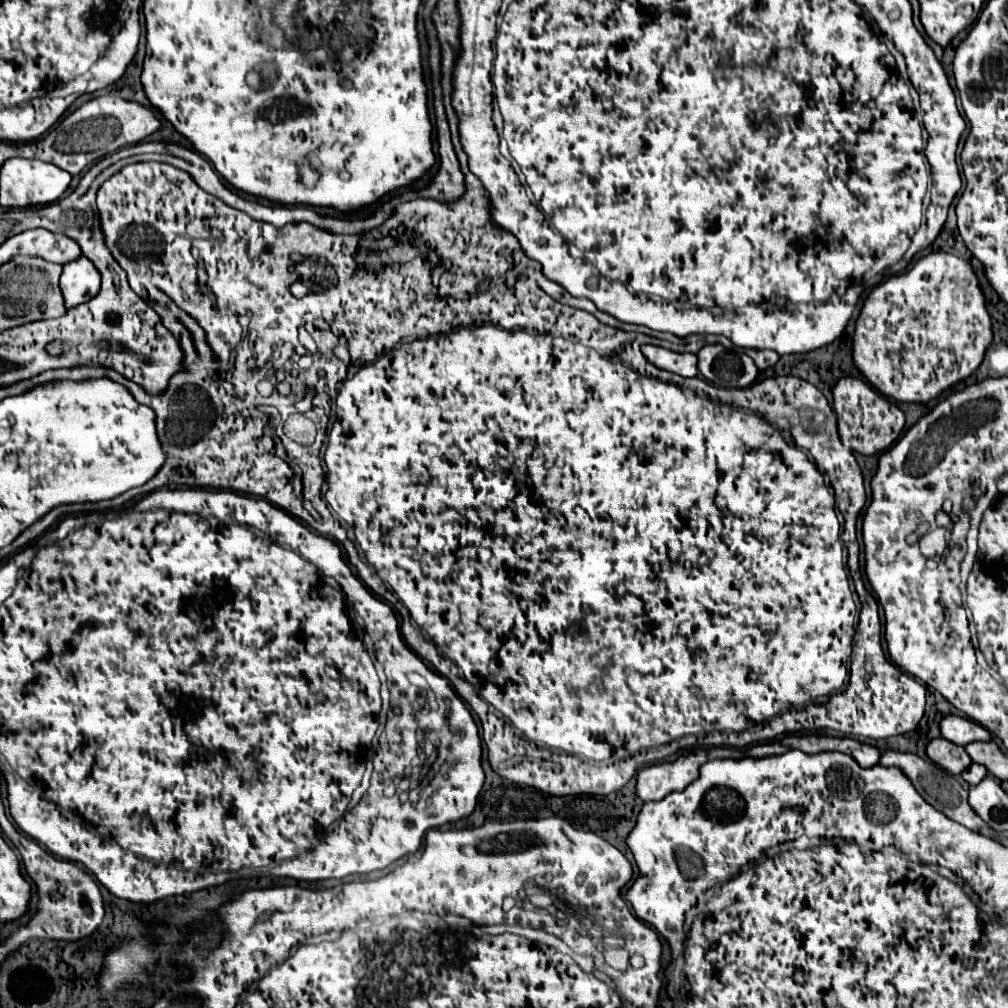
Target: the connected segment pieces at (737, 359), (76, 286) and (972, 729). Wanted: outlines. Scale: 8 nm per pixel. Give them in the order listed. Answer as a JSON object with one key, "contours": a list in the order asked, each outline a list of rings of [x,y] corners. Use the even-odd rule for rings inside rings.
{"contours":[[[[710,344],[698,352],[698,370],[704,380],[718,388],[746,388],[758,376],[750,356],[720,344]]],[[[80,256],[74,264],[66,264],[60,276],[60,290],[66,308],[74,308],[78,304],[88,302],[98,294],[100,276],[90,260]]],[[[948,714],[940,720],[940,736],[958,746],[966,746],[976,740],[990,740],[990,732],[986,728],[954,714]]]]}

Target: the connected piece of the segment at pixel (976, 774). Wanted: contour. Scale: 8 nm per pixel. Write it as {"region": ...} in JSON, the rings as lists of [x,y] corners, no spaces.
{"region":[[[970,764],[970,766],[968,766],[968,770],[962,774],[962,778],[964,778],[970,786],[978,784],[984,776],[986,776],[986,768],[984,768],[984,766],[980,766],[980,764]]]}

